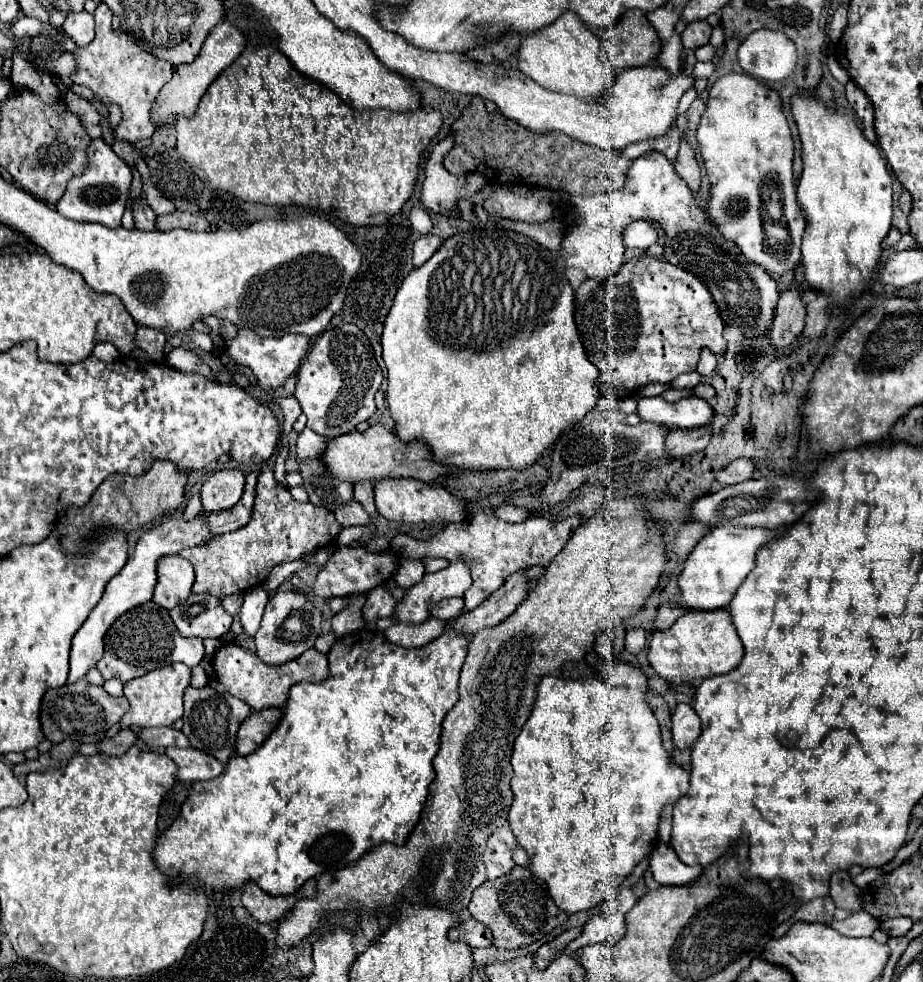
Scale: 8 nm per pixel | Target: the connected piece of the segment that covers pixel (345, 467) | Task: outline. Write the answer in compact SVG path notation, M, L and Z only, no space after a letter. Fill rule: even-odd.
M369 426L365 432L349 432L343 436L337 436L333 440L327 440L327 446L323 450L323 464L327 470L339 478L349 482L363 482L363 480L383 480L383 478L415 478L427 484L437 482L443 478L449 468L435 464L429 458L429 450L425 444L403 444L393 432L389 432L385 426Z

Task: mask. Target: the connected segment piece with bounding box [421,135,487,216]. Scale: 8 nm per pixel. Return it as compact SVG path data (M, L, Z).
M452 135L438 142L432 149L425 166L425 182L421 188L421 200L427 210L451 216L457 210L461 198L471 198L477 194L487 180L481 174L453 176L443 168L443 159L454 144Z

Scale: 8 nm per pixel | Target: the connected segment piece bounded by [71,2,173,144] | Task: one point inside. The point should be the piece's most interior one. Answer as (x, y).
(118, 71)

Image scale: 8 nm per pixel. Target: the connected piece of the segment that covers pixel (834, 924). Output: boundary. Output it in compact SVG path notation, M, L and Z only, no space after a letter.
M853 912L849 918L845 920L831 920L829 922L831 928L835 928L839 934L845 934L845 936L871 936L877 928L879 928L879 922L873 920L873 916L865 914L865 912Z

